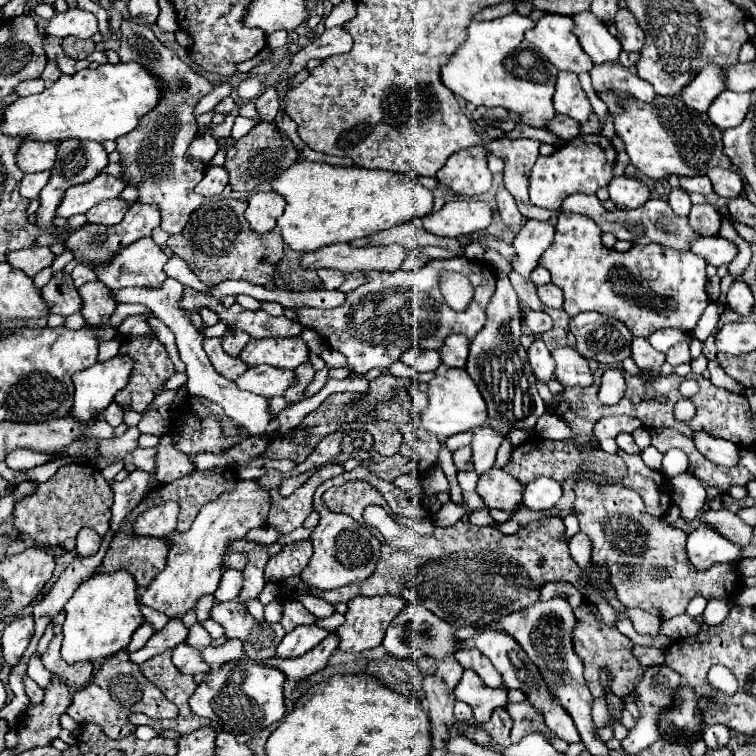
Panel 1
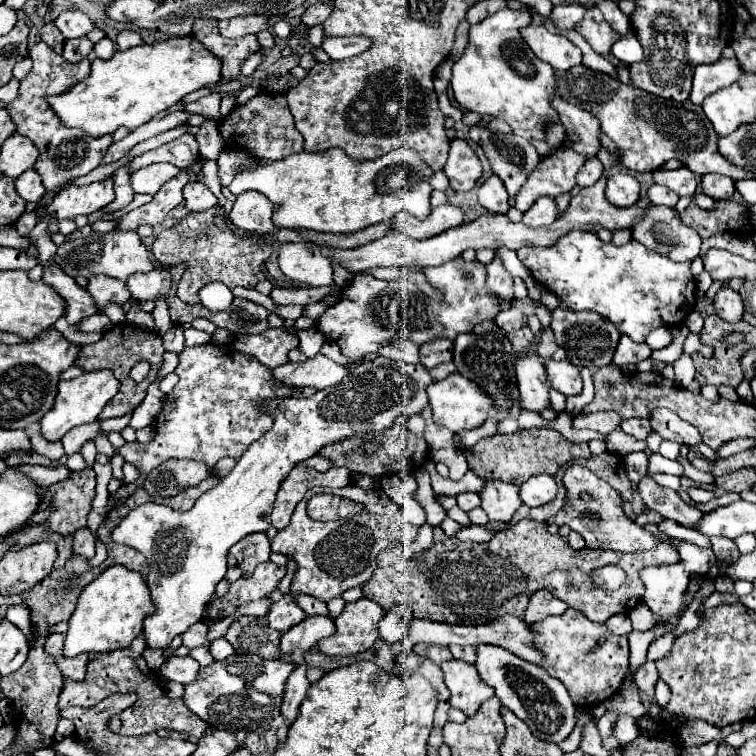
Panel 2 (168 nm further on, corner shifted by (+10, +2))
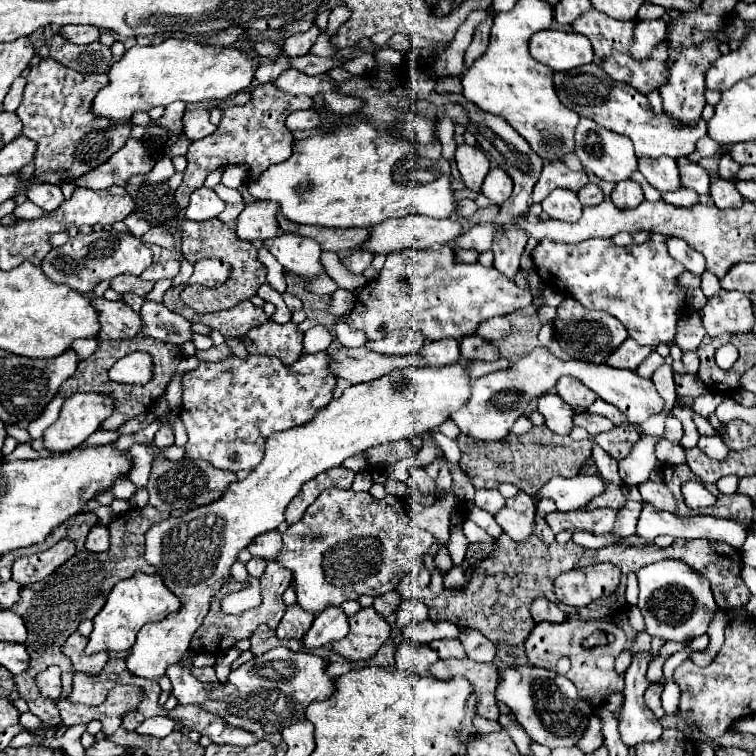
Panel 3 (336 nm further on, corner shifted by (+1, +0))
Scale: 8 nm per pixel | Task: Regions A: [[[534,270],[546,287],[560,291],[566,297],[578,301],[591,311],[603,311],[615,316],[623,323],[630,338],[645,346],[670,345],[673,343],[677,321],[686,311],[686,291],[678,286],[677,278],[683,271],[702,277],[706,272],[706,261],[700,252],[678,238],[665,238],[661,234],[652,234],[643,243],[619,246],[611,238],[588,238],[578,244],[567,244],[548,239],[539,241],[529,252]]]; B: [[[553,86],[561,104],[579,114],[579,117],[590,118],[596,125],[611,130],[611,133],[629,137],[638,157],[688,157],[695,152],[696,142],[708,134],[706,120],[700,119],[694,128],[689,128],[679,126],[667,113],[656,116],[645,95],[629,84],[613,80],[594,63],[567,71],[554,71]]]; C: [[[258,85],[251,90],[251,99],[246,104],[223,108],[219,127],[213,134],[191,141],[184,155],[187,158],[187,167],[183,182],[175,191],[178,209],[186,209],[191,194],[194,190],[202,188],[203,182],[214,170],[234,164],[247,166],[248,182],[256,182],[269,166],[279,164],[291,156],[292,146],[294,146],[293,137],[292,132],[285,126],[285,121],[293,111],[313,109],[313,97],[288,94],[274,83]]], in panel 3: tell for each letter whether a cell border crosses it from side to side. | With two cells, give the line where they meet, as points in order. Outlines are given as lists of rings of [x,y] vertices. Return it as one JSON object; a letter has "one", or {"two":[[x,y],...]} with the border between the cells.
{"A":{"two":[[666,238],[665,242],[668,253],[685,270]]},"B":"one","C":"one"}

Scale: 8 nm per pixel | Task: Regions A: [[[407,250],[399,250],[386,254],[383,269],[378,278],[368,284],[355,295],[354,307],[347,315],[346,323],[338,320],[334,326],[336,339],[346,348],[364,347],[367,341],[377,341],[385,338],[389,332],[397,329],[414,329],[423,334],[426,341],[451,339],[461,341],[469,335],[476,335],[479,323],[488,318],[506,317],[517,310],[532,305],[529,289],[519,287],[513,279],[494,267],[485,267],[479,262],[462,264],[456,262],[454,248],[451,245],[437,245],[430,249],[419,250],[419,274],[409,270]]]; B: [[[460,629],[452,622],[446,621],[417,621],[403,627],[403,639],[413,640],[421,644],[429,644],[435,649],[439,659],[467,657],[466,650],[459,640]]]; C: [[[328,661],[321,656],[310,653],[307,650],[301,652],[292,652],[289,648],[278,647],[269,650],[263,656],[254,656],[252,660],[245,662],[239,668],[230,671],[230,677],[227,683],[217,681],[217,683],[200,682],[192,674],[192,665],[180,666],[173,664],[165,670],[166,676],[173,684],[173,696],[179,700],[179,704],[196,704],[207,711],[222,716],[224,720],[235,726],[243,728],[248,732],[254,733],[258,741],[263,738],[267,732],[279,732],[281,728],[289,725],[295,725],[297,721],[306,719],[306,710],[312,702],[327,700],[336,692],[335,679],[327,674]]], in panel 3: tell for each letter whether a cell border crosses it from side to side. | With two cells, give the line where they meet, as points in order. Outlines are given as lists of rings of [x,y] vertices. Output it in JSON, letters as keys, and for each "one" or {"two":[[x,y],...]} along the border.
{"A":{"two":[[346,322],[352,328],[361,330],[369,340]]},"B":{"two":[[458,639],[440,638],[428,643]]},"C":"one"}

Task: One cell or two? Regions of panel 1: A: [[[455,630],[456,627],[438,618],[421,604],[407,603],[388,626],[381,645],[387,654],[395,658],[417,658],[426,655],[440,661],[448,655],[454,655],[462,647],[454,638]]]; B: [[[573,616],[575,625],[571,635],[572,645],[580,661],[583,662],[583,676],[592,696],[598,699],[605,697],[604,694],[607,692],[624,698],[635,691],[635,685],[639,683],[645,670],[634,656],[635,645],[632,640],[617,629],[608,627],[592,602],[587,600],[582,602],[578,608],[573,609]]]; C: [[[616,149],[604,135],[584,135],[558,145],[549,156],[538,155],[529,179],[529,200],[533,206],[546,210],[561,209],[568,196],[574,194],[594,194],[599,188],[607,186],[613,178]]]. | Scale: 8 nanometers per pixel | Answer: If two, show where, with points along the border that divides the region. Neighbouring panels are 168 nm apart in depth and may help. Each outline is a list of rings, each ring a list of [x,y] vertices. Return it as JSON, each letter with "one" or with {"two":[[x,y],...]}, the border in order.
{"A":"one","B":"one","C":"one"}

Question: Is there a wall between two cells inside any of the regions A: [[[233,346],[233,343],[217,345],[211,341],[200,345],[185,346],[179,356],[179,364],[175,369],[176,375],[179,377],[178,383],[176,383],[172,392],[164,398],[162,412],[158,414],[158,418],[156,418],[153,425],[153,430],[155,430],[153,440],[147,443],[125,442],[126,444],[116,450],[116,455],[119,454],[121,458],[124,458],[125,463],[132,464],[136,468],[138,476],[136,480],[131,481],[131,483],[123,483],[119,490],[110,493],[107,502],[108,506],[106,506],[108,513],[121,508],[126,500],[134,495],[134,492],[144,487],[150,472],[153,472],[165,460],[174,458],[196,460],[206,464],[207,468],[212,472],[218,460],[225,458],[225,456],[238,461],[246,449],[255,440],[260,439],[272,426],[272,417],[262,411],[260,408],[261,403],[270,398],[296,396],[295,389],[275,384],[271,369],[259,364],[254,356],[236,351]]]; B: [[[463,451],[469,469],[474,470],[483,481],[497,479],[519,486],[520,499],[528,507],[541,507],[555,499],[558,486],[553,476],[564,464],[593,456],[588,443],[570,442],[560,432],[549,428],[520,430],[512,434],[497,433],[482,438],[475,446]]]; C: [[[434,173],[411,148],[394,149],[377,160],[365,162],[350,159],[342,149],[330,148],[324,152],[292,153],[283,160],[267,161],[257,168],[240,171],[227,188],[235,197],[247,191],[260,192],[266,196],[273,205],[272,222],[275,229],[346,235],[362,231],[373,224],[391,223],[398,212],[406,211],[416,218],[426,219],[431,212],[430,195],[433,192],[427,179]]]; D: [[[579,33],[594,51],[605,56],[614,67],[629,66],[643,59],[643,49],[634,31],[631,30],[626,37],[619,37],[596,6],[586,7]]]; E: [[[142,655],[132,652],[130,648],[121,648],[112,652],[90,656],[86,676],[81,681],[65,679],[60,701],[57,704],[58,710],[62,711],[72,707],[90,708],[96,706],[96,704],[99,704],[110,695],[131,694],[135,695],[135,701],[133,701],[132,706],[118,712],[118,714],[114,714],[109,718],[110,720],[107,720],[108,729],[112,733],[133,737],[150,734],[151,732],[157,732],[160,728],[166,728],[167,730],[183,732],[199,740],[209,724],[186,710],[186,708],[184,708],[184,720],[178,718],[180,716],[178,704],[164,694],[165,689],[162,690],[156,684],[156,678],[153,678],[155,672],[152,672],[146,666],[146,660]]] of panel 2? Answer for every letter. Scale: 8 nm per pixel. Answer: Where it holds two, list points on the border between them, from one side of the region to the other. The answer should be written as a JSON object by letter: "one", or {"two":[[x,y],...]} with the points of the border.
{"A":"one","B":{"two":[[552,477],[549,474],[537,473],[518,485]]},"C":"one","D":{"two":[[619,37],[610,47],[610,52],[623,64]]},"E":"one"}

